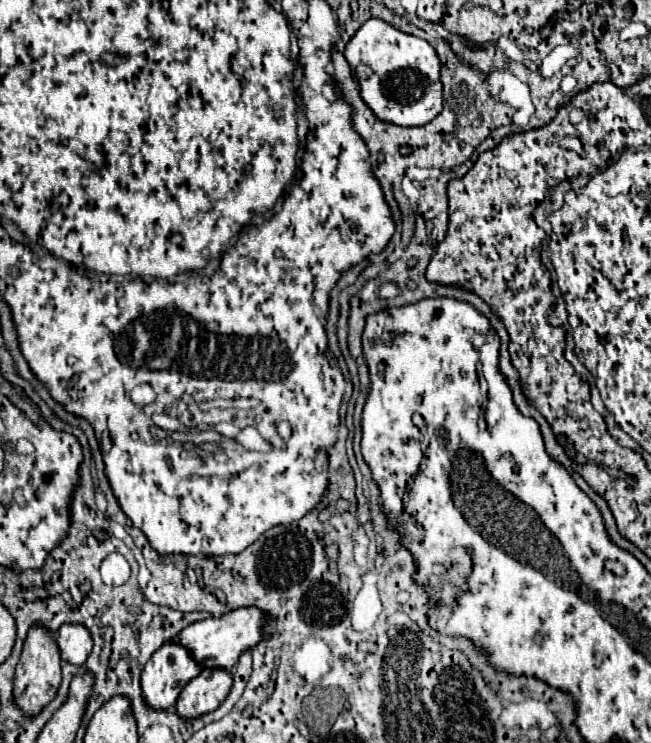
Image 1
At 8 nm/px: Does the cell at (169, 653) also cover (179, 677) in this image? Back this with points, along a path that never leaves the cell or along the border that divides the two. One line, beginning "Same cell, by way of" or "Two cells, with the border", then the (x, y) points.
Same cell, by way of (180, 661)

